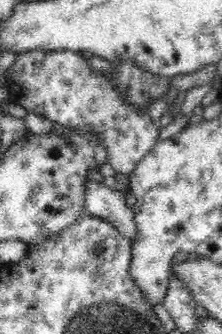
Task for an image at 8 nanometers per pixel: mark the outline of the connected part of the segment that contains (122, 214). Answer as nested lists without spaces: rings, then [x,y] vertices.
[[[93,177],[84,184],[87,214],[111,222],[122,236],[134,241],[138,236],[138,225],[134,221],[133,208],[126,204],[126,198]]]

